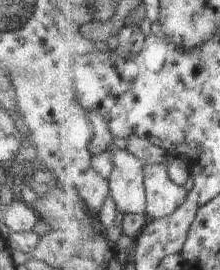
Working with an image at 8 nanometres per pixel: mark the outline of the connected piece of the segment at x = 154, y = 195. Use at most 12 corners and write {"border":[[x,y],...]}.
{"border":[[168,163],[144,165],[150,219],[171,217],[190,191]]}

